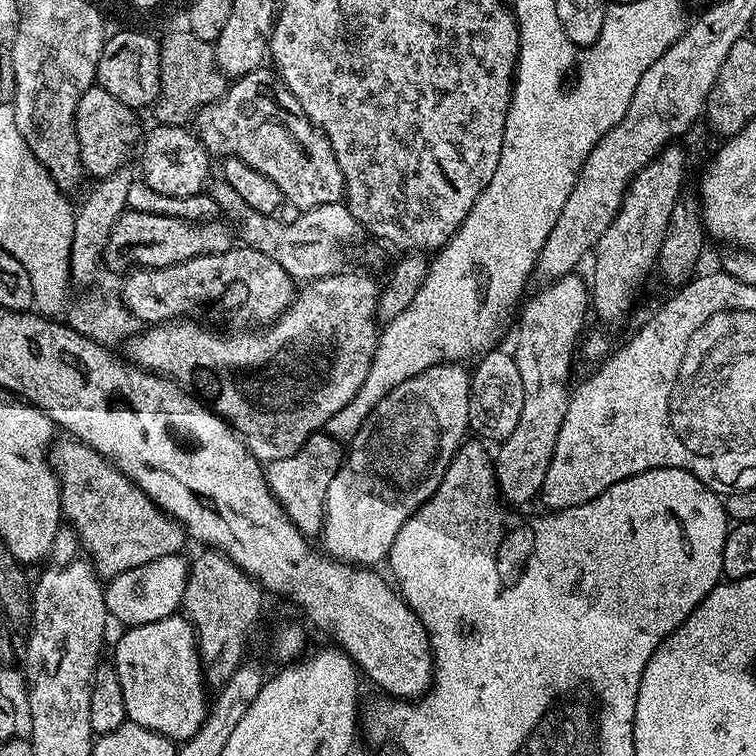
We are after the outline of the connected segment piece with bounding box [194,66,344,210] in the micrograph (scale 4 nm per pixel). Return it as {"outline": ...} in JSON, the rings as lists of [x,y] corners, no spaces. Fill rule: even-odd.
{"outline":[[[261,66],[250,74],[233,79],[219,100],[202,106],[196,112],[194,131],[209,156],[233,156],[246,162],[246,166],[258,170],[258,174],[266,174],[266,178],[270,178],[270,182],[274,182],[274,186],[282,190],[285,201],[298,209],[338,204],[344,200],[344,175],[342,170],[338,170],[338,162],[334,158],[332,147],[310,122],[298,98],[294,98],[292,91],[284,85],[283,80],[271,67]]]}

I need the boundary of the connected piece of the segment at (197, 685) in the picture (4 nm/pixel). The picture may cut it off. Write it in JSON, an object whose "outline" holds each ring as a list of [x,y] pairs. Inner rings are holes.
{"outline":[[[173,614],[158,622],[133,624],[121,632],[124,633],[116,644],[114,667],[118,682],[122,682],[122,698],[126,702],[128,720],[138,726],[146,726],[146,730],[154,730],[173,742],[191,740],[192,735],[204,725],[210,707],[209,697],[204,697],[204,666],[200,662],[196,632],[192,629],[191,622],[183,615]]]}

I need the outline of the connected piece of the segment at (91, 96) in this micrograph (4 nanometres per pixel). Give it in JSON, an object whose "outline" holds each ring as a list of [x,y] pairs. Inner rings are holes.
{"outline":[[[93,87],[78,98],[76,107],[76,133],[80,147],[80,162],[84,165],[85,173],[94,178],[110,176],[125,167],[124,159],[128,151],[135,149],[142,140],[142,128],[136,121],[137,113],[128,108],[118,98],[106,94],[106,90]]]}

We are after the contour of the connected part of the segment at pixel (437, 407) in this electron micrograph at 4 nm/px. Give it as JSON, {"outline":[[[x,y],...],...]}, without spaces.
{"outline":[[[463,363],[435,364],[414,378],[406,378],[402,386],[394,386],[394,390],[390,390],[374,410],[370,410],[362,426],[352,435],[340,469],[330,482],[330,490],[326,490],[322,548],[328,556],[357,566],[376,566],[379,560],[380,563],[387,561],[398,530],[402,530],[407,520],[440,485],[452,455],[465,439],[464,432],[469,431],[469,390],[470,372]]]}

